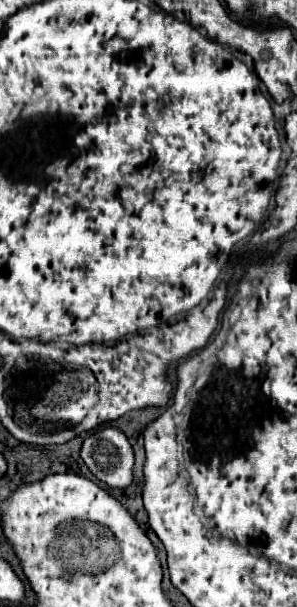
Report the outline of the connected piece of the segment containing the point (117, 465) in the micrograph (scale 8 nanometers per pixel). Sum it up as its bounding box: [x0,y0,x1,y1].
[80,427,134,487]

